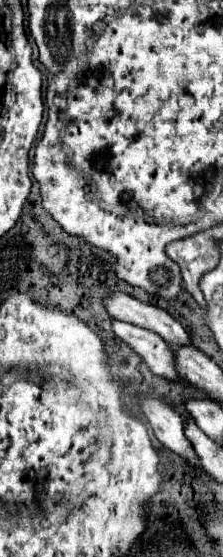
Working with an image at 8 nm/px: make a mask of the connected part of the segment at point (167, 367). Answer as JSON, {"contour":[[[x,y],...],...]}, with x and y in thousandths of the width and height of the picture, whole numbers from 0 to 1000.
{"contour":[[[498,573],[498,591],[552,616],[570,616],[668,655],[668,662],[695,673],[749,684],[812,680],[776,662],[767,623],[731,616],[713,601],[695,601],[686,594],[641,594],[641,587],[596,587],[587,580],[552,580],[534,573]]]}

